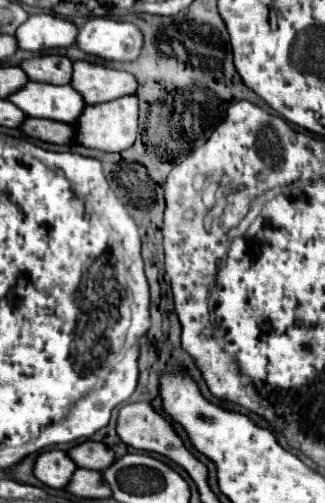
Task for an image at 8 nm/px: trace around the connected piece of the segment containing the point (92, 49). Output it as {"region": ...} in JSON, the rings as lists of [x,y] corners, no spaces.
{"region":[[[88,19],[76,35],[80,51],[104,61],[132,61],[140,55],[142,43],[138,27],[112,19]]]}

